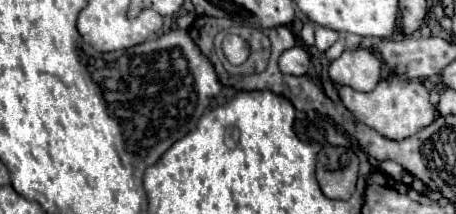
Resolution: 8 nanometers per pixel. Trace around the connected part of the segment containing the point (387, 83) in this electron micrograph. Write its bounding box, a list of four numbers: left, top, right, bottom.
[339,73,437,141]

